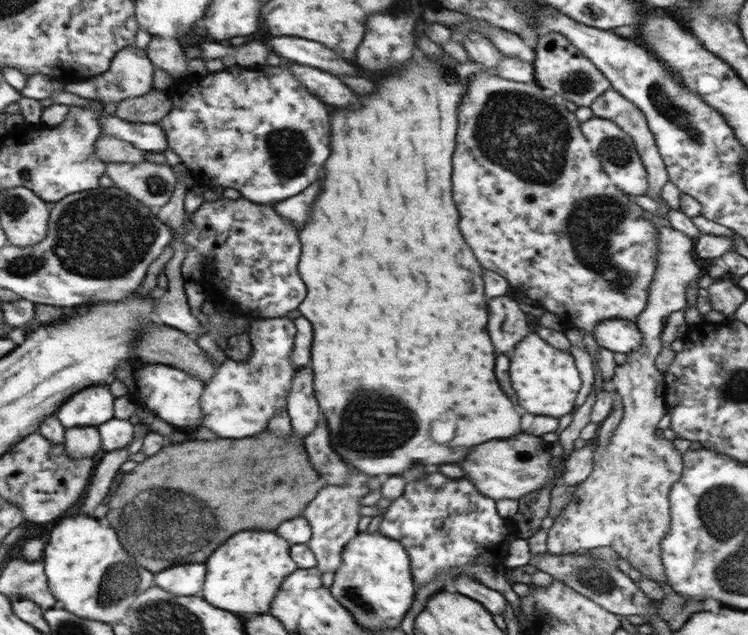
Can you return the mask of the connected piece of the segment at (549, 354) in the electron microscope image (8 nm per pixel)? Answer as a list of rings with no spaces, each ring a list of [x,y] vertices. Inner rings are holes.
[[[537,333],[525,336],[517,344],[517,350],[511,352],[507,372],[511,378],[511,386],[515,390],[517,404],[529,414],[559,418],[573,410],[573,404],[575,404],[573,400],[581,386],[577,370],[573,366],[573,358],[571,354],[565,354],[563,350],[549,346],[537,336]]]

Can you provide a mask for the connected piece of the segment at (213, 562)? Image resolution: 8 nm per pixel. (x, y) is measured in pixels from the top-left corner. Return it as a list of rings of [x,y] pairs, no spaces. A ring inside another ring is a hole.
[[[239,532],[217,548],[207,560],[209,576],[205,580],[205,600],[237,614],[269,614],[275,596],[287,576],[298,569],[292,557],[292,543],[275,532]]]

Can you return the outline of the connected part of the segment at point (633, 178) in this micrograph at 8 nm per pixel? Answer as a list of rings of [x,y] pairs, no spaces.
[[[603,117],[589,118],[580,123],[581,132],[589,142],[589,149],[595,158],[599,159],[601,169],[605,171],[607,177],[619,190],[628,195],[645,195],[648,193],[648,177],[640,155],[636,152],[636,147],[632,143],[632,138],[628,136],[613,121]]]

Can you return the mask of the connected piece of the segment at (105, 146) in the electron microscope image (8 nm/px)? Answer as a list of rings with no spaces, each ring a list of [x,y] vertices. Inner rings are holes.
[[[102,134],[95,142],[95,153],[101,160],[114,163],[145,162],[145,151],[133,146],[131,142]]]

